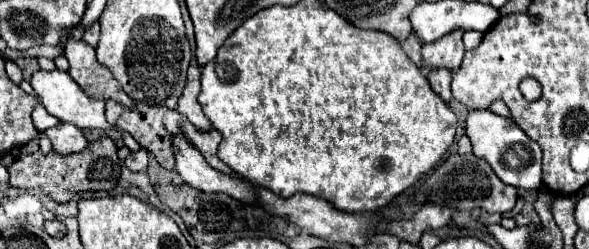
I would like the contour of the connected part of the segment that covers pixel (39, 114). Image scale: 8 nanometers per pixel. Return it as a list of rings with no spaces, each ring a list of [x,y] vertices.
[[[38,105],[36,109],[34,109],[34,113],[32,113],[32,121],[34,121],[34,125],[36,125],[36,129],[40,129],[40,131],[44,131],[44,129],[48,129],[48,127],[56,127],[60,121],[56,119],[56,117],[52,117],[42,105]]]

